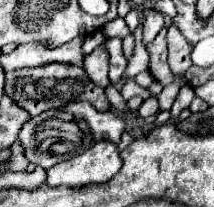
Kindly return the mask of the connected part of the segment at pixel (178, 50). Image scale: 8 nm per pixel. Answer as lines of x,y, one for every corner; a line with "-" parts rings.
175,25
167,29
167,45
169,45
169,67
175,73
175,77
183,77
183,73
191,65
191,45
181,37
181,31
177,31

